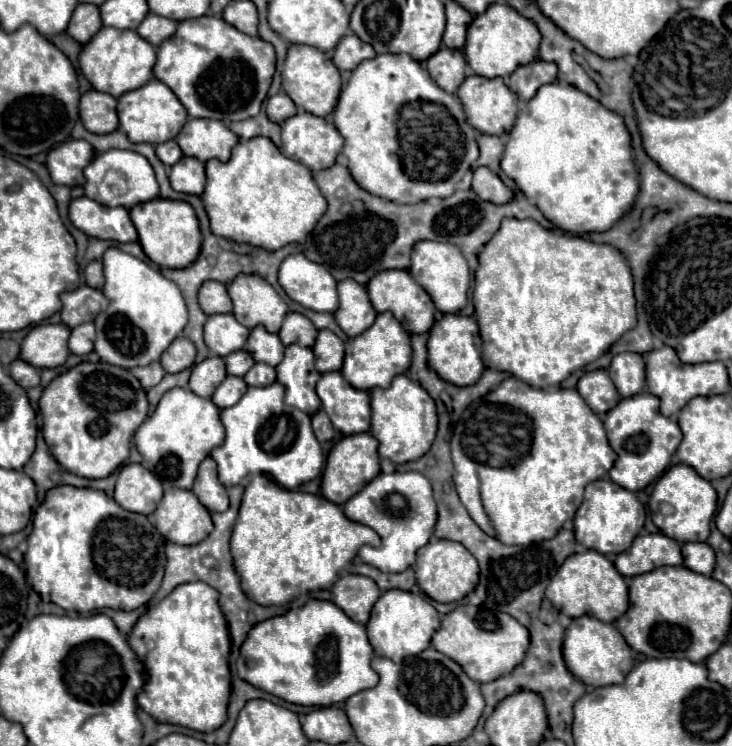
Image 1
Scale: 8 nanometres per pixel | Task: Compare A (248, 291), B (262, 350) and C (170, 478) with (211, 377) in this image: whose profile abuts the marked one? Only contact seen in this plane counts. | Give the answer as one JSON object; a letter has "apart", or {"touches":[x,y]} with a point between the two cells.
{"A":"apart","B":"apart","C":{"touches":[197,394]}}

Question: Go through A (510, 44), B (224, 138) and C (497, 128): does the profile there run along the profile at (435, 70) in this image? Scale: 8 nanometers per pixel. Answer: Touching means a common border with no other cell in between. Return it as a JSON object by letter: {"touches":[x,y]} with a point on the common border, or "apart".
{"A":{"touches":[465,59]},"B":"apart","C":{"touches":[461,83]}}

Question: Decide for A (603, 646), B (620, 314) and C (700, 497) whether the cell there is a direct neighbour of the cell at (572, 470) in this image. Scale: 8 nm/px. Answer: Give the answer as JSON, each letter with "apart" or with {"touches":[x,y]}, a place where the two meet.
{"A":"apart","B":{"touches":[529,384]},"C":"apart"}

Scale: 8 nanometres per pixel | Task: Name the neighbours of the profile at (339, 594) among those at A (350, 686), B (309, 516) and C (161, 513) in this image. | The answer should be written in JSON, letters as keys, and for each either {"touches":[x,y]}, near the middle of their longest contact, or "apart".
{"A":{"touches":[347,615]},"B":{"touches":[338,579]},"C":"apart"}

